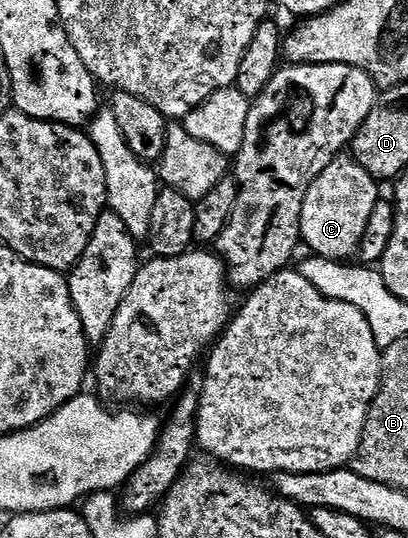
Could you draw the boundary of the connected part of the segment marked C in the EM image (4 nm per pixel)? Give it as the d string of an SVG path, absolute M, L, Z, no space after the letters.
M349 153L336 155L333 162L323 167L305 193L297 228L300 240L322 259L345 261L351 253L358 252L363 241L373 205L381 201L380 184Z

